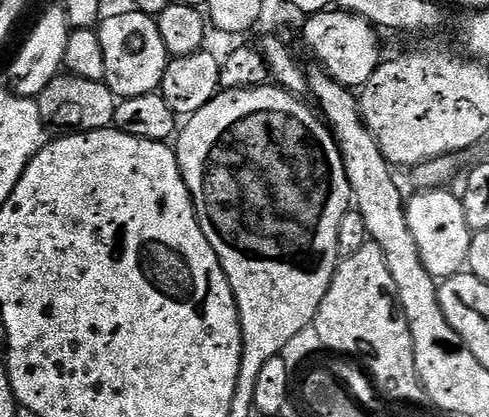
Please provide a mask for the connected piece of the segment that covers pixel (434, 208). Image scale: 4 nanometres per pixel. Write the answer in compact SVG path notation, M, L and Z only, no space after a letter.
M417 190L414 191L414 196L408 197L405 213L407 214L407 226L411 226L411 234L415 237L415 246L419 246L419 258L423 258L423 266L427 266L427 270L433 275L433 279L440 282L442 280L448 280L450 276L457 275L458 272L462 271L467 265L467 250L471 246L471 238L473 232L470 229L469 223L467 222L467 214L463 210L461 205L461 196L455 194L452 196L452 191L449 190Z

